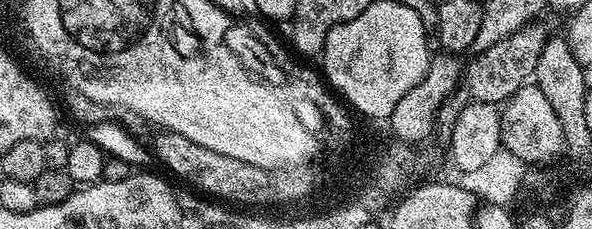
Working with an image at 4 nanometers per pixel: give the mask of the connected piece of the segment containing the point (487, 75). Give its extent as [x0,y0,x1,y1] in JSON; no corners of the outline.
[436,21,549,133]

